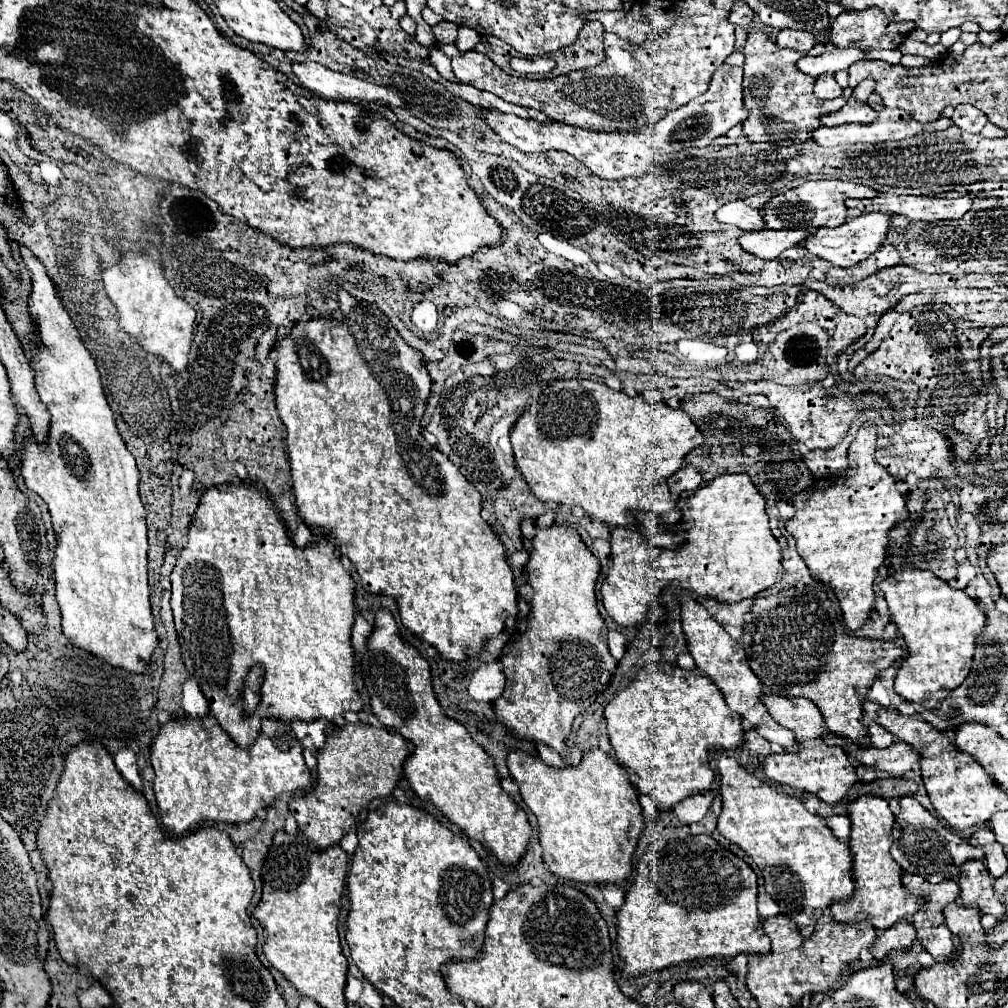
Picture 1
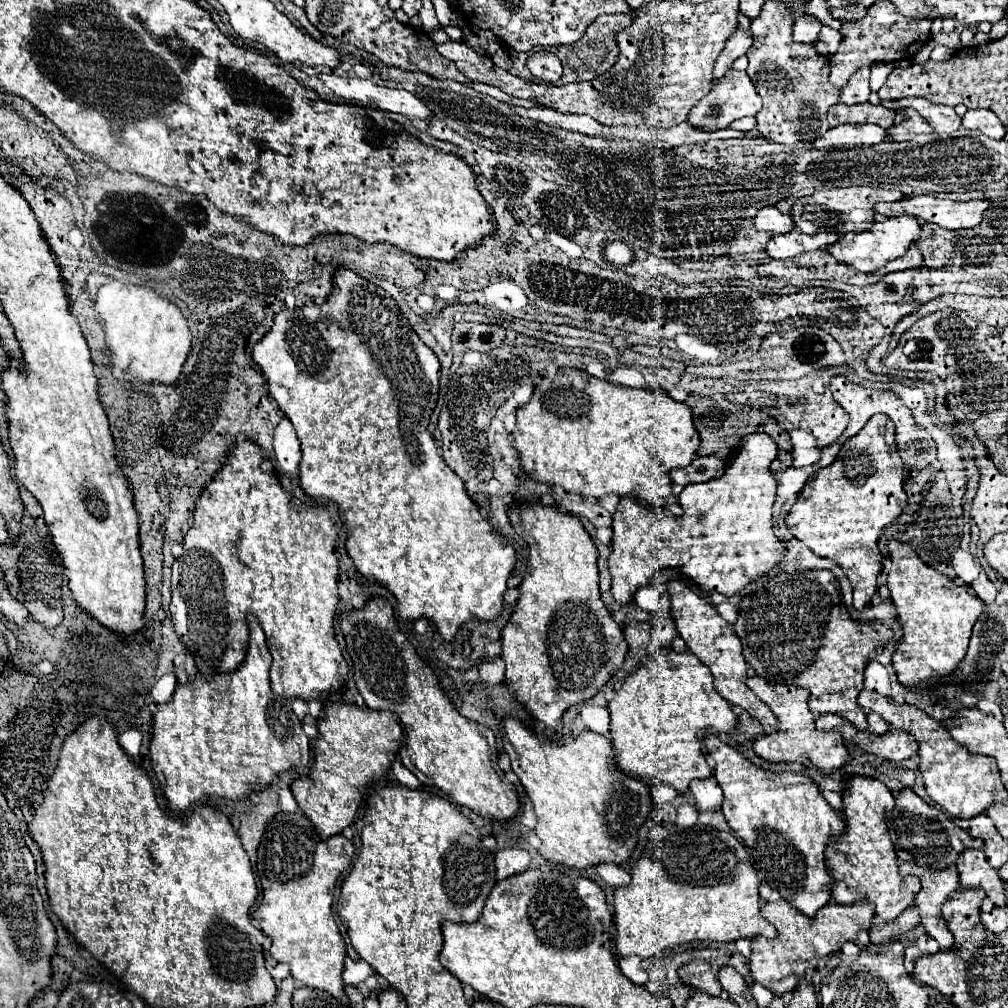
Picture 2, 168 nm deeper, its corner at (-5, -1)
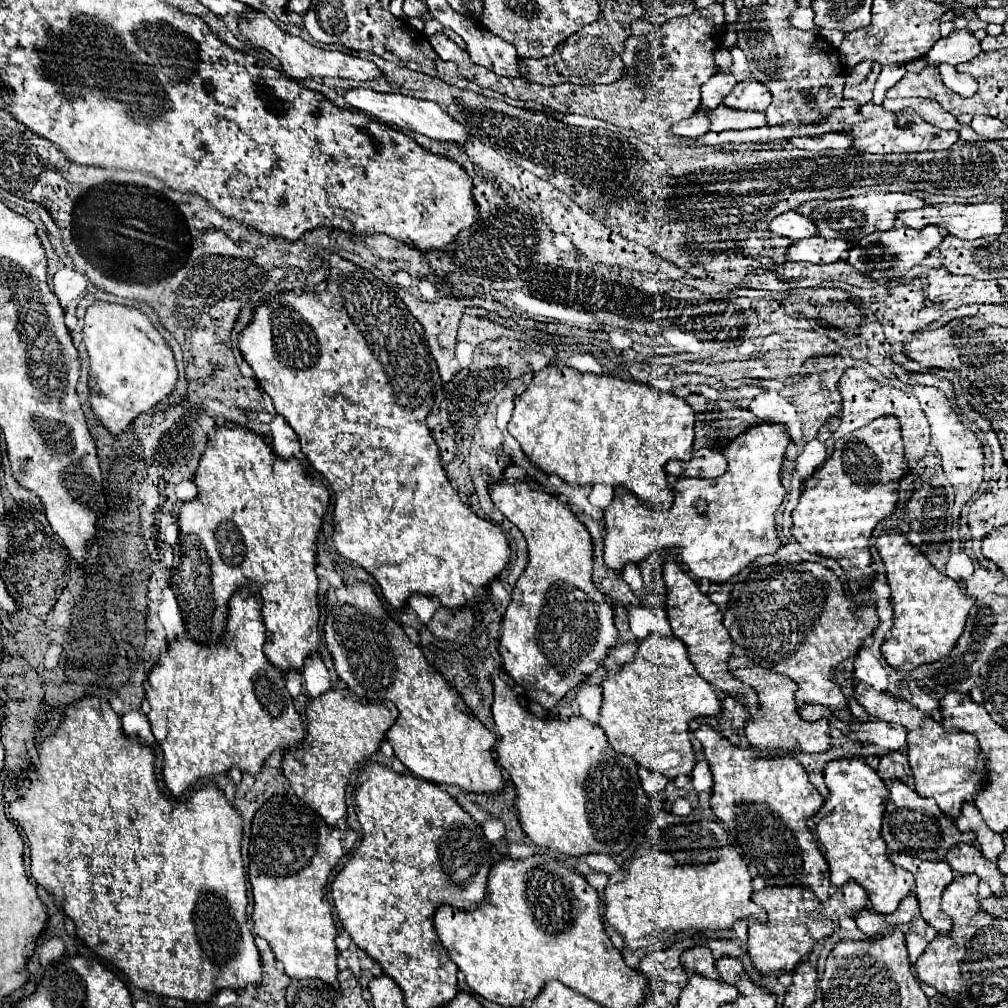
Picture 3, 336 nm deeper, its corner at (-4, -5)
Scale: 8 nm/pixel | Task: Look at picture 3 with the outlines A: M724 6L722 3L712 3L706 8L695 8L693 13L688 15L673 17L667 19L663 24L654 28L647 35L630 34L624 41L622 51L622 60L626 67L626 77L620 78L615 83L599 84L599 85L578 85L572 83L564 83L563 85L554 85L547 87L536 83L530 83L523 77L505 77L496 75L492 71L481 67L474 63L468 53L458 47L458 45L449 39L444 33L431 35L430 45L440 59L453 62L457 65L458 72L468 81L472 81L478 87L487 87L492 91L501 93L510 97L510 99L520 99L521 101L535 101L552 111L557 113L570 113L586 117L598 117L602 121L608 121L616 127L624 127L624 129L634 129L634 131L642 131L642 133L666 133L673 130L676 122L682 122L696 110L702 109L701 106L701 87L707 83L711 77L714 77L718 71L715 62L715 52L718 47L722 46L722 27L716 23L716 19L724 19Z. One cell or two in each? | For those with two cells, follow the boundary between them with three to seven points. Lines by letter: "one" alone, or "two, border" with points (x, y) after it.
A: one

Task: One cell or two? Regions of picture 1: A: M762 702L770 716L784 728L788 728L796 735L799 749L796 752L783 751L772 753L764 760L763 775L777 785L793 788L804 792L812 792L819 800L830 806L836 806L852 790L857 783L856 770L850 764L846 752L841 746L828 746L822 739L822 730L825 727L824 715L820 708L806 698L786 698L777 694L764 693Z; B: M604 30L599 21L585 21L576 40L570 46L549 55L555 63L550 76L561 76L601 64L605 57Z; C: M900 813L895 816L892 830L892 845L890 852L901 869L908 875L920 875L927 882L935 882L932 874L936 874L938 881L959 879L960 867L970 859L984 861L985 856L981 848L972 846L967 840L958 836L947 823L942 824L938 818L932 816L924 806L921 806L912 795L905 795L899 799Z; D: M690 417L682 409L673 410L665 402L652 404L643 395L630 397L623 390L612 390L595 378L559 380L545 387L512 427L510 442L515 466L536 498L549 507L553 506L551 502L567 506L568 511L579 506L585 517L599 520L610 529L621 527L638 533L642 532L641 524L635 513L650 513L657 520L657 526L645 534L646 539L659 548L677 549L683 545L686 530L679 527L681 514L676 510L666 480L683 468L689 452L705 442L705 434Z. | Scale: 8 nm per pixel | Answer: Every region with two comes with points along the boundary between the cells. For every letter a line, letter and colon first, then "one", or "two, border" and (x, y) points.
A: one
B: one
C: one
D: one

